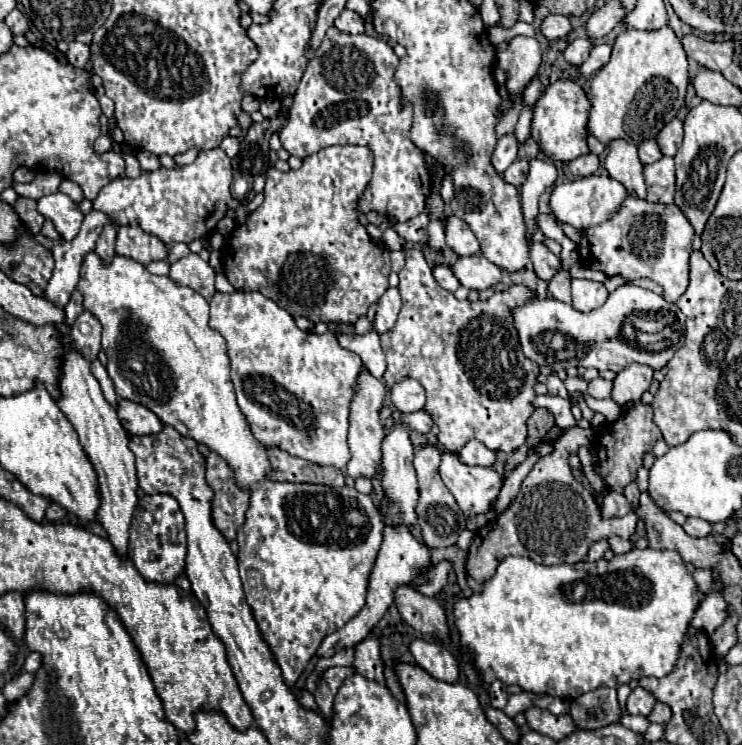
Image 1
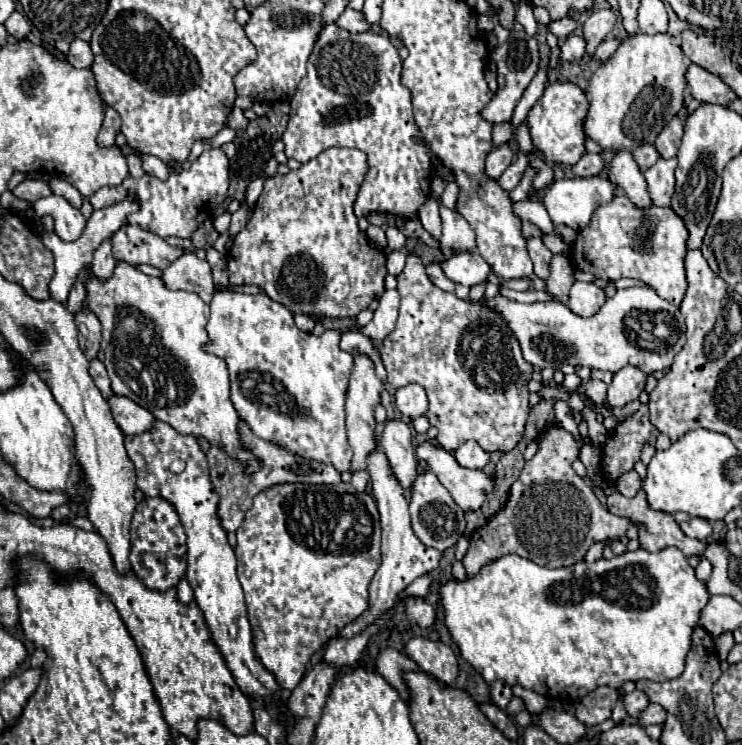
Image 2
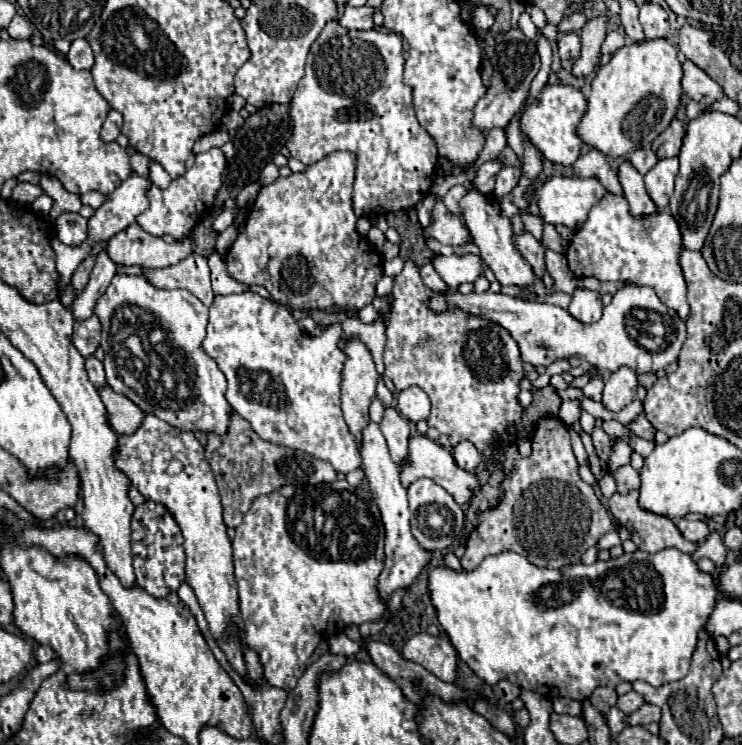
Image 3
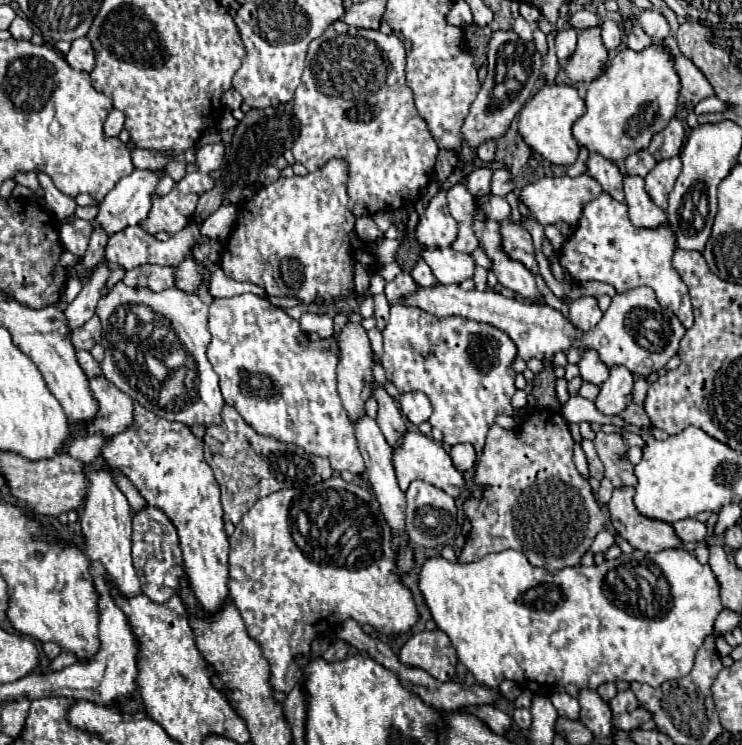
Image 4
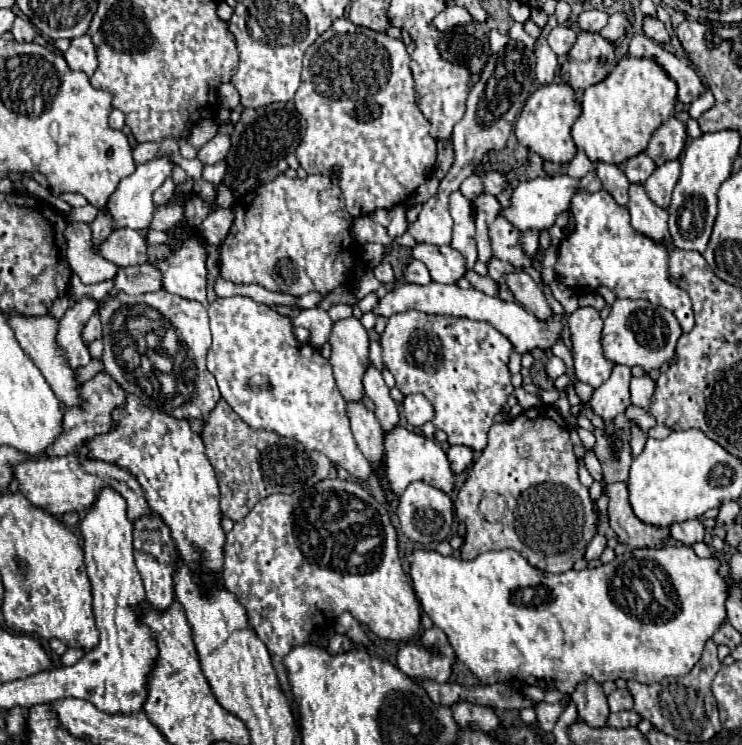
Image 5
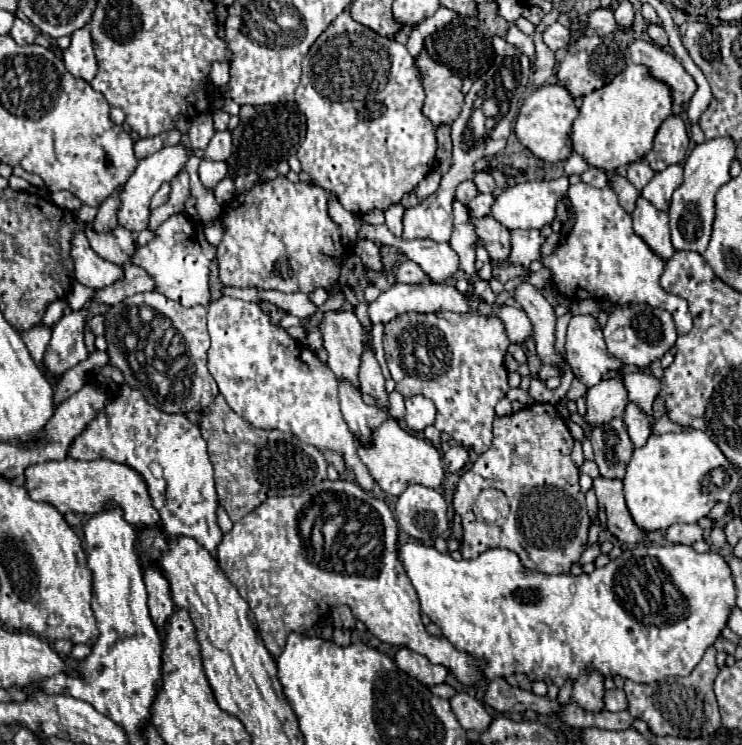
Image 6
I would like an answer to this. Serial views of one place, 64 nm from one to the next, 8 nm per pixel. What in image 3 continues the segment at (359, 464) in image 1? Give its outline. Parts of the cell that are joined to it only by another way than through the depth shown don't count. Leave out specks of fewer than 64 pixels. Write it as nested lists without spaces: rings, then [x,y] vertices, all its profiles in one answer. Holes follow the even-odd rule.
[[[350,336],[344,346],[346,364],[342,368],[342,412],[350,432],[360,444],[362,428],[370,422],[368,406],[376,396],[376,368],[366,344]]]

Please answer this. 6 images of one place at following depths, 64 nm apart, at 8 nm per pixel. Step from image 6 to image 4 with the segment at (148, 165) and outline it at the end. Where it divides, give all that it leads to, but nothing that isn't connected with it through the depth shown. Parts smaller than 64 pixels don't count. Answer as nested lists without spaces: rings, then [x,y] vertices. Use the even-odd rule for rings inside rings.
[[[134,170],[130,176],[122,178],[114,190],[110,190],[104,198],[104,202],[98,206],[100,212],[96,216],[96,224],[100,224],[108,234],[114,234],[114,232],[120,232],[128,226],[138,226],[142,224],[142,220],[146,220],[146,216],[150,214],[150,198],[158,186],[158,180],[160,180],[160,174],[158,170]]]

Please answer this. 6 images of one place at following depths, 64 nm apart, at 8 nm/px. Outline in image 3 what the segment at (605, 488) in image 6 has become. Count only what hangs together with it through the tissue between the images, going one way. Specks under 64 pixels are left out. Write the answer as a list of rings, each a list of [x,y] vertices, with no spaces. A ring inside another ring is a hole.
[[[638,490],[634,492],[628,492],[628,494],[620,494],[616,492],[610,500],[608,500],[608,510],[610,514],[614,516],[614,522],[620,526],[620,528],[628,528],[630,530],[630,538],[632,542],[638,546],[638,550],[644,550],[644,552],[650,552],[650,554],[656,554],[664,548],[678,548],[686,554],[692,554],[698,546],[694,542],[688,542],[682,538],[682,534],[678,532],[678,528],[674,526],[674,522],[666,516],[658,516],[658,514],[652,514],[652,512],[646,512],[638,506]]]

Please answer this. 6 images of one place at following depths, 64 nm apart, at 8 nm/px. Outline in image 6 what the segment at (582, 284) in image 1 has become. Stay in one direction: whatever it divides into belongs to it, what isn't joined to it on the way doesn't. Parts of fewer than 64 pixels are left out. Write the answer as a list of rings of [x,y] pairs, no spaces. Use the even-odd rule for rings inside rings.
[[[574,316],[570,320],[566,360],[572,366],[574,376],[586,386],[598,384],[608,370],[620,370],[626,366],[622,360],[614,360],[614,356],[606,352],[606,342],[594,316]]]

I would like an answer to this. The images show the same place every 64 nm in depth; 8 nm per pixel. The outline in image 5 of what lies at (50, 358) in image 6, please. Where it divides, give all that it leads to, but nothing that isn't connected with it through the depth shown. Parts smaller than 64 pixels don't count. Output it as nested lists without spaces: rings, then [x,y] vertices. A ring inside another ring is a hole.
[[[82,298],[74,306],[66,310],[58,324],[58,346],[66,352],[66,362],[72,368],[86,366],[90,362],[88,346],[82,340],[82,328],[90,320],[96,310],[96,302],[92,298]]]

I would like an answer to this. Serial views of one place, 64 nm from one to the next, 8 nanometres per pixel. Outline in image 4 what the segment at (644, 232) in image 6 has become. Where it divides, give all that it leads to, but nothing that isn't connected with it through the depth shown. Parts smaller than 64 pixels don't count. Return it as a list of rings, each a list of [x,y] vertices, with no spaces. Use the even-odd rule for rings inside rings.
[[[624,176],[624,192],[630,220],[634,226],[658,228],[666,224],[666,212],[650,200],[648,192],[644,190],[644,180],[640,176]]]

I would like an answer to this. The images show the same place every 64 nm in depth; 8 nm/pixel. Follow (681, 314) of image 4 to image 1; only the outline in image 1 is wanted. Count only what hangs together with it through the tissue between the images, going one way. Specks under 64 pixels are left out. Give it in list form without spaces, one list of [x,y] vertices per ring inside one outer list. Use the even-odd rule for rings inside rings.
[[[628,196],[622,208],[606,222],[584,230],[578,242],[578,254],[584,266],[622,278],[650,278],[662,286],[664,298],[676,302],[688,288],[688,256],[692,252],[694,230],[686,216],[674,206],[652,204]]]

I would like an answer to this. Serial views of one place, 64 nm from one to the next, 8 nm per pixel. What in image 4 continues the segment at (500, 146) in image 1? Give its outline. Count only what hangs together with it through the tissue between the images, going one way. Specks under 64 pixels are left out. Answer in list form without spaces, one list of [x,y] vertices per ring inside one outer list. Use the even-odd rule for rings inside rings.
[[[476,168],[468,174],[464,186],[478,200],[480,196],[490,194],[490,176],[492,176],[490,168]]]

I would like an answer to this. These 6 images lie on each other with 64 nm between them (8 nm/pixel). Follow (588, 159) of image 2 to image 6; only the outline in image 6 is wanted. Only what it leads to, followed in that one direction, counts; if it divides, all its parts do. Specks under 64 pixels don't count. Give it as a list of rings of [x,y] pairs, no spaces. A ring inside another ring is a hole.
[[[612,176],[612,188],[616,190],[618,194],[618,202],[620,206],[628,212],[628,214],[634,214],[634,208],[636,208],[636,200],[640,196],[640,190],[636,190],[626,178],[622,176]]]

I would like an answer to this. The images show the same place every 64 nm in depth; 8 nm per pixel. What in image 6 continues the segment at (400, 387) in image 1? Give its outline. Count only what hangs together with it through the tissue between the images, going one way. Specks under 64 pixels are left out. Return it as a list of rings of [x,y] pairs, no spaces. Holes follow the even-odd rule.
[[[412,396],[406,398],[406,426],[412,432],[422,432],[426,426],[434,424],[436,408],[432,400],[426,400],[424,396]]]

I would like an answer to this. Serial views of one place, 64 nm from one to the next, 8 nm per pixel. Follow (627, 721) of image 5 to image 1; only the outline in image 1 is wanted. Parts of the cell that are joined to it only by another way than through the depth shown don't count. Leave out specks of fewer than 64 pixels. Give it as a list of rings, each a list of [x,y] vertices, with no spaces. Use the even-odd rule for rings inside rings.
[[[656,704],[654,706],[654,712],[650,712],[650,716],[648,716],[648,722],[656,722],[656,724],[666,724],[668,720],[670,720],[670,716],[672,716],[672,712],[670,712],[670,708],[666,706],[666,704]]]

